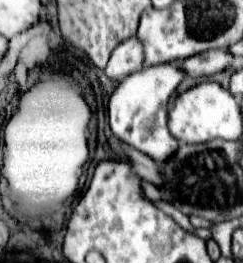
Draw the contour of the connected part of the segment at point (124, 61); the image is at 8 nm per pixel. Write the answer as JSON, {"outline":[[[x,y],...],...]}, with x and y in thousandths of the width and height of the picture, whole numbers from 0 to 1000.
{"outline":[[[556,137],[506,152],[457,205],[432,281],[449,304],[498,312],[514,289],[588,259],[588,183],[572,183],[572,152]]]}

